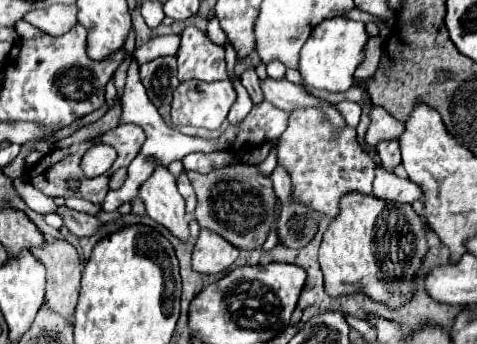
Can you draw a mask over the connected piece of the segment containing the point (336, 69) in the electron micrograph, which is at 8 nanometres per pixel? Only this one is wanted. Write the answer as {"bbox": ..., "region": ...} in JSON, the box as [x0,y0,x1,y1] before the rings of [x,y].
{"bbox":[299,18,369,92],"region":[[[329,18],[323,20],[311,32],[311,38],[303,44],[299,56],[299,70],[305,86],[321,88],[327,92],[345,92],[353,86],[353,72],[363,60],[363,46],[369,40],[365,24],[353,22],[347,18]]]}

